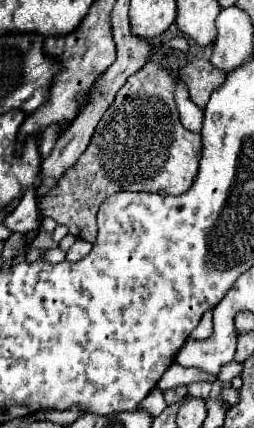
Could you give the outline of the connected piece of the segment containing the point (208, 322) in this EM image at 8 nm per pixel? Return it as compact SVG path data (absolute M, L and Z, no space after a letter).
M205 312L203 314L203 320L199 322L199 328L195 328L195 332L191 334L191 338L195 340L205 340L213 334L213 318L211 318L211 312Z

